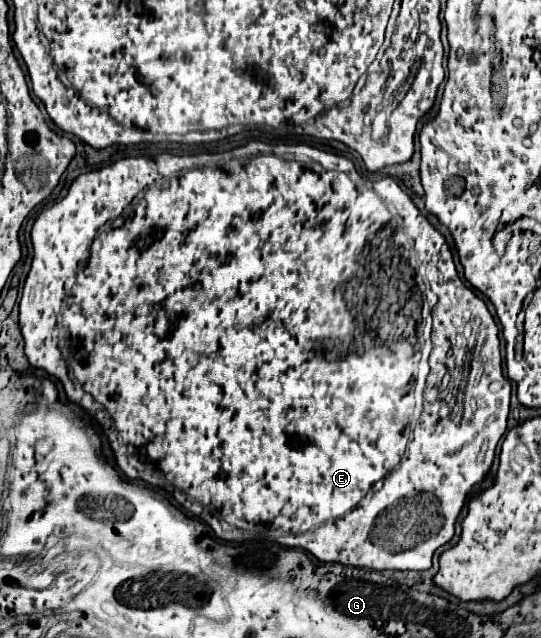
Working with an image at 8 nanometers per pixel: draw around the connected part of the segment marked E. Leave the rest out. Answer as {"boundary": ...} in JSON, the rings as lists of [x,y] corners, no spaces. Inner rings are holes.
{"boundary":[[[253,141],[253,143],[249,143],[249,145],[243,145],[243,146],[237,146],[237,147],[235,147],[235,148],[234,148],[234,149],[232,149],[232,150],[230,150],[230,151],[229,151],[229,153],[213,153],[213,155],[209,155],[209,152],[202,152],[202,153],[196,153],[196,154],[183,154],[183,155],[181,155],[181,157],[179,157],[179,155],[174,155],[174,154],[171,154],[171,153],[161,153],[161,155],[155,155],[155,157],[129,157],[129,159],[119,159],[119,161],[115,161],[115,163],[111,163],[111,165],[107,165],[107,167],[101,167],[101,169],[97,169],[97,171],[89,171],[89,173],[83,173],[83,175],[79,175],[79,177],[77,177],[77,179],[75,179],[75,181],[73,181],[73,183],[71,183],[71,187],[69,187],[69,193],[67,193],[67,195],[65,195],[65,199],[63,199],[63,201],[59,201],[59,203],[55,203],[55,205],[53,205],[53,207],[49,207],[49,209],[45,209],[45,211],[43,211],[43,213],[41,213],[41,215],[39,215],[39,217],[37,217],[37,219],[35,219],[35,223],[33,223],[33,229],[31,229],[31,243],[33,243],[33,261],[31,261],[31,269],[29,269],[29,275],[27,275],[27,279],[25,279],[25,285],[23,285],[23,297],[21,297],[21,303],[19,303],[19,329],[21,329],[21,335],[23,335],[23,341],[25,341],[25,357],[27,357],[27,359],[29,359],[29,363],[31,363],[31,367],[37,367],[37,369],[43,369],[43,371],[47,371],[47,373],[49,373],[49,375],[53,375],[53,377],[57,377],[57,379],[59,379],[59,381],[61,381],[61,383],[63,383],[63,389],[65,389],[65,393],[67,393],[67,395],[69,395],[69,399],[71,399],[71,401],[77,401],[77,405],[81,405],[81,407],[83,407],[83,409],[85,409],[85,411],[87,411],[87,413],[89,413],[89,415],[91,415],[91,417],[93,417],[93,419],[95,419],[95,421],[97,421],[97,423],[99,423],[99,427],[101,427],[101,431],[103,431],[103,433],[105,433],[105,437],[107,437],[107,441],[109,441],[109,437],[113,437],[113,435],[115,435],[115,429],[117,429],[117,431],[119,431],[119,437],[121,437],[121,441],[123,441],[123,447],[125,447],[125,451],[127,451],[127,453],[123,453],[123,455],[117,455],[117,441],[109,441],[109,447],[111,447],[111,449],[113,449],[113,455],[115,455],[115,461],[117,461],[117,465],[119,465],[119,469],[121,469],[121,471],[123,471],[123,473],[125,473],[125,477],[127,477],[127,479],[141,479],[141,481],[145,481],[145,483],[149,483],[149,485],[153,485],[153,487],[159,487],[159,489],[165,489],[165,491],[169,491],[169,493],[173,493],[173,485],[175,485],[175,501],[177,501],[177,503],[179,503],[179,505],[181,505],[181,507],[183,507],[183,509],[187,509],[187,511],[189,511],[189,513],[193,513],[193,515],[197,515],[197,517],[203,517],[203,521],[205,521],[205,523],[207,523],[207,525],[209,525],[209,527],[211,527],[211,529],[213,529],[213,531],[215,531],[215,535],[217,535],[217,537],[219,537],[219,539],[227,539],[227,541],[231,541],[231,539],[233,539],[233,535],[241,535],[241,537],[245,537],[245,539],[251,539],[251,537],[257,537],[257,535],[263,535],[263,533],[269,533],[269,531],[283,531],[283,533],[287,533],[287,535],[289,535],[289,537],[288,537],[288,538],[287,538],[287,539],[284,539],[284,538],[283,538],[283,539],[279,539],[279,543],[281,543],[281,545],[285,545],[285,547],[301,547],[301,549],[305,549],[305,551],[309,551],[309,553],[311,553],[311,555],[315,555],[315,557],[317,557],[317,559],[319,559],[319,561],[325,561],[325,563],[343,563],[343,565],[353,565],[353,567],[363,567],[363,569],[375,569],[375,571],[383,571],[383,569],[393,569],[393,571],[405,571],[405,569],[413,569],[413,571],[423,571],[423,569],[429,569],[429,567],[431,567],[431,557],[433,557],[433,553],[435,553],[435,551],[437,551],[437,549],[439,549],[439,547],[441,547],[441,545],[445,545],[445,543],[447,543],[447,541],[451,541],[451,537],[453,537],[453,535],[455,535],[455,521],[457,521],[457,515],[459,515],[459,511],[461,511],[461,507],[463,507],[463,503],[465,503],[465,499],[467,499],[467,495],[469,495],[469,491],[471,491],[471,489],[473,489],[473,487],[475,487],[475,483],[479,483],[479,481],[481,481],[481,479],[483,479],[483,477],[485,477],[485,475],[487,475],[487,471],[489,471],[489,467],[491,467],[491,463],[493,463],[493,455],[495,455],[495,447],[497,447],[497,443],[499,443],[499,439],[501,439],[501,437],[503,437],[503,433],[505,433],[505,429],[507,429],[507,415],[509,415],[509,397],[511,397],[511,383],[509,383],[509,379],[507,379],[507,377],[505,377],[505,375],[503,375],[503,369],[501,369],[501,349],[499,349],[499,339],[497,339],[497,325],[495,325],[495,321],[493,321],[493,317],[491,317],[491,313],[489,313],[489,311],[487,311],[487,307],[485,307],[485,303],[483,303],[483,301],[481,301],[481,299],[479,299],[479,297],[477,297],[477,295],[475,295],[475,293],[473,293],[473,291],[471,291],[471,289],[469,289],[469,287],[465,287],[465,285],[463,285],[463,283],[461,283],[461,279],[459,279],[459,277],[457,277],[457,271],[455,271],[455,263],[453,263],[453,253],[451,253],[451,249],[449,249],[449,245],[447,245],[447,241],[445,241],[445,237],[443,237],[443,235],[441,235],[441,233],[439,233],[439,231],[437,231],[437,229],[435,229],[435,227],[433,227],[433,225],[431,225],[431,223],[429,223],[429,221],[427,221],[427,217],[425,217],[425,215],[421,215],[421,213],[419,213],[419,209],[417,209],[417,207],[415,207],[415,203],[413,203],[413,201],[411,201],[411,197],[409,197],[409,195],[407,195],[407,193],[405,193],[405,191],[403,191],[403,189],[401,189],[401,187],[399,187],[399,185],[397,185],[397,183],[395,183],[395,181],[393,181],[393,179],[391,179],[391,177],[385,177],[385,179],[381,179],[381,181],[373,181],[373,183],[371,183],[371,181],[367,181],[367,179],[366,179],[366,178],[365,178],[365,179],[364,179],[364,177],[363,177],[363,176],[362,176],[362,175],[361,175],[361,174],[360,174],[360,173],[359,173],[359,172],[358,172],[358,171],[357,171],[357,170],[356,170],[356,168],[355,168],[355,166],[354,166],[354,164],[353,164],[353,162],[352,162],[352,161],[351,161],[351,160],[350,160],[350,159],[348,159],[348,158],[346,158],[346,157],[344,157],[344,156],[342,156],[342,155],[338,155],[338,154],[334,154],[334,153],[331,153],[331,152],[324,152],[324,151],[322,151],[322,150],[319,150],[319,149],[316,149],[316,148],[312,148],[312,147],[309,147],[309,146],[307,146],[307,145],[304,145],[304,144],[298,144],[298,145],[297,145],[297,151],[296,151],[296,153],[295,153],[295,154],[294,154],[294,159],[293,159],[293,157],[283,157],[283,155],[281,155],[281,153],[275,153],[275,151],[263,151],[263,149],[261,149],[261,145],[259,145],[259,143],[255,143],[255,141]],[[417,255],[419,255],[419,257],[421,257],[421,263],[423,263],[423,265],[425,265],[425,269],[427,269],[427,279],[429,279],[429,285],[431,285],[431,289],[433,289],[433,293],[437,293],[437,295],[439,295],[439,303],[437,303],[437,304],[436,304],[436,305],[435,305],[435,306],[434,306],[434,308],[433,308],[433,310],[432,310],[432,319],[433,319],[433,323],[432,323],[432,337],[431,337],[431,338],[432,338],[432,344],[433,344],[433,349],[432,349],[432,352],[431,352],[431,355],[430,355],[430,357],[429,357],[429,366],[430,366],[430,372],[429,372],[429,375],[428,375],[428,377],[427,377],[427,378],[424,378],[424,377],[422,377],[422,376],[421,376],[421,373],[420,373],[420,370],[419,370],[419,375],[417,375],[417,381],[415,381],[415,371],[417,371],[417,369],[419,369],[419,364],[420,364],[420,361],[421,361],[421,358],[422,358],[422,347],[421,347],[421,345],[422,345],[422,340],[423,340],[423,341],[425,341],[425,340],[424,340],[424,338],[421,338],[421,337],[423,337],[423,317],[421,317],[421,311],[423,311],[423,301],[425,301],[425,295],[423,295],[423,289],[425,289],[425,287],[427,287],[427,281],[425,281],[425,269],[421,269],[421,263],[419,263],[419,259],[417,259]],[[69,273],[71,273],[71,277],[73,277],[73,283],[71,283],[71,287],[69,287],[69,289],[65,289],[65,297],[63,297],[63,305],[67,305],[67,307],[65,307],[65,309],[63,309],[63,315],[61,315],[61,313],[59,313],[59,311],[61,311],[61,281],[65,281],[65,277],[67,277],[67,275],[69,275]],[[73,285],[75,285],[75,297],[73,297],[73,295],[69,295],[69,291],[71,291],[71,289],[73,289]],[[57,327],[59,327],[59,331],[63,331],[63,351],[61,351],[61,349],[59,349],[59,341],[61,341],[61,337],[59,337],[59,335],[61,335],[61,333],[59,333],[59,331],[57,331]],[[448,353],[453,353],[453,355],[449,355],[449,357],[453,357],[453,359],[451,359],[451,361],[453,361],[453,363],[451,363],[451,367],[449,367],[449,365],[446,365],[446,359],[447,359],[447,358],[448,358]],[[385,365],[389,365],[389,369],[393,369],[393,373],[389,373],[389,385],[385,385]],[[69,371],[71,371],[71,373],[73,373],[73,377],[75,377],[75,379],[77,379],[77,381],[79,381],[79,383],[81,383],[81,385],[73,385],[73,381],[69,381]],[[444,375],[445,375],[445,377],[449,377],[449,393],[437,393],[437,389],[439,389],[439,387],[440,387],[440,385],[441,385],[441,383],[447,383],[447,381],[442,381],[442,379],[443,379],[443,377],[444,377]],[[428,391],[429,391],[429,393],[433,393],[433,395],[437,395],[437,399],[428,399],[428,398],[425,398],[425,396],[424,396],[424,392],[426,392],[426,393],[428,393]],[[420,399],[421,399],[421,400],[423,400],[423,410],[422,410],[422,412],[421,412],[421,417],[419,417],[419,421],[417,421],[417,429],[416,429],[416,427],[415,427],[415,428],[414,428],[414,429],[413,429],[413,430],[411,430],[411,429],[410,429],[410,428],[409,428],[409,424],[410,424],[410,423],[412,423],[412,419],[413,419],[413,413],[415,413],[415,408],[416,408],[416,406],[415,406],[415,405],[416,405],[416,404],[417,404],[417,402],[418,402],[418,401],[419,401],[419,400],[420,400]]]}

